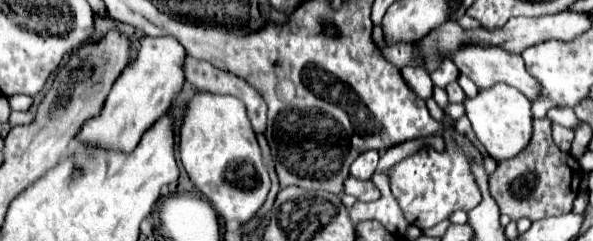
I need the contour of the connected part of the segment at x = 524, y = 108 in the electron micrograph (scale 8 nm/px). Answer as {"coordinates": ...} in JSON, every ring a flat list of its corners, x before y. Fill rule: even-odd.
{"coordinates":[[504,83,494,85,492,89,480,89,480,93,474,99,464,101,464,107,476,137,496,161,516,157,530,143,532,119,534,119,532,101,526,99,524,93,518,93,518,89,508,87]]}

